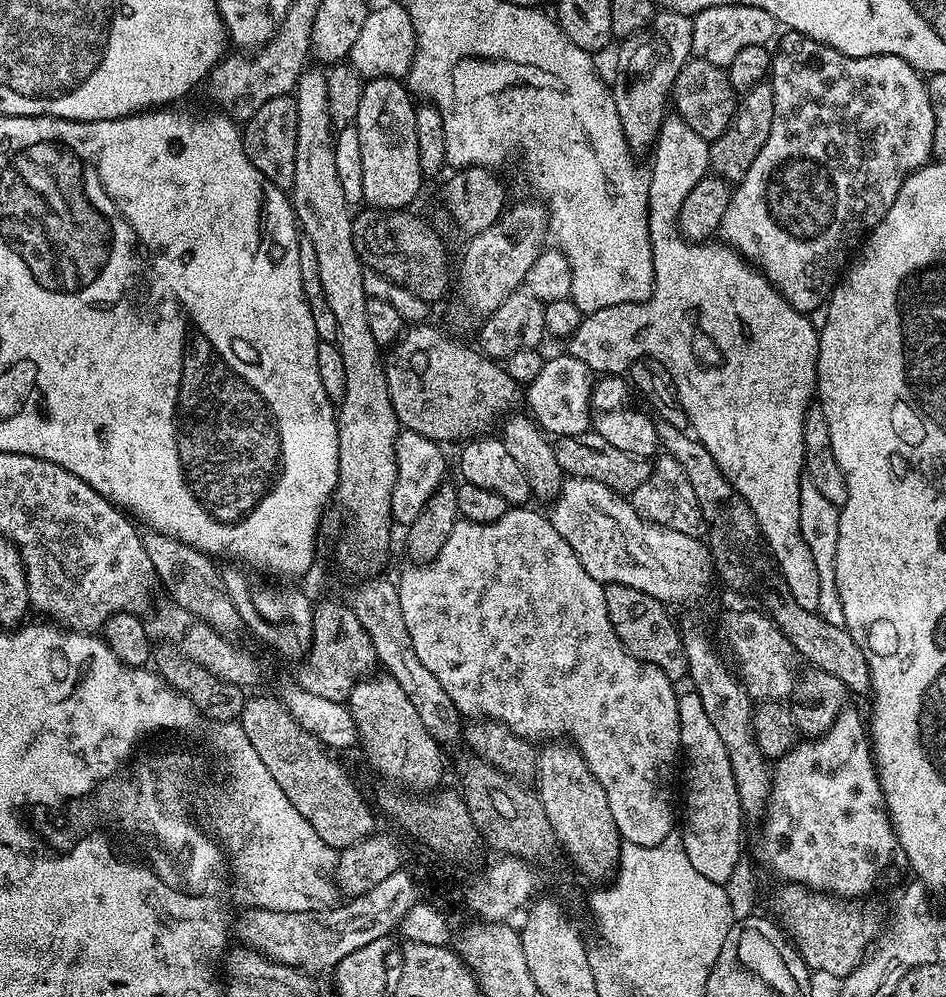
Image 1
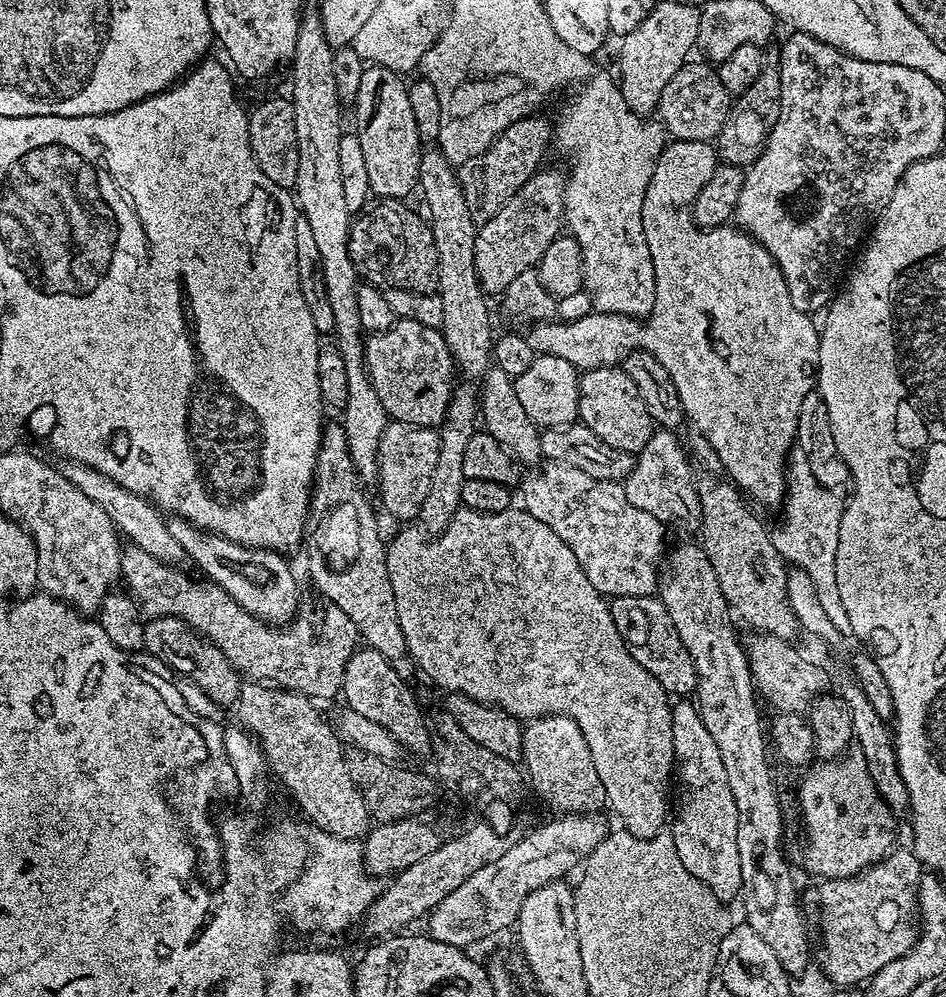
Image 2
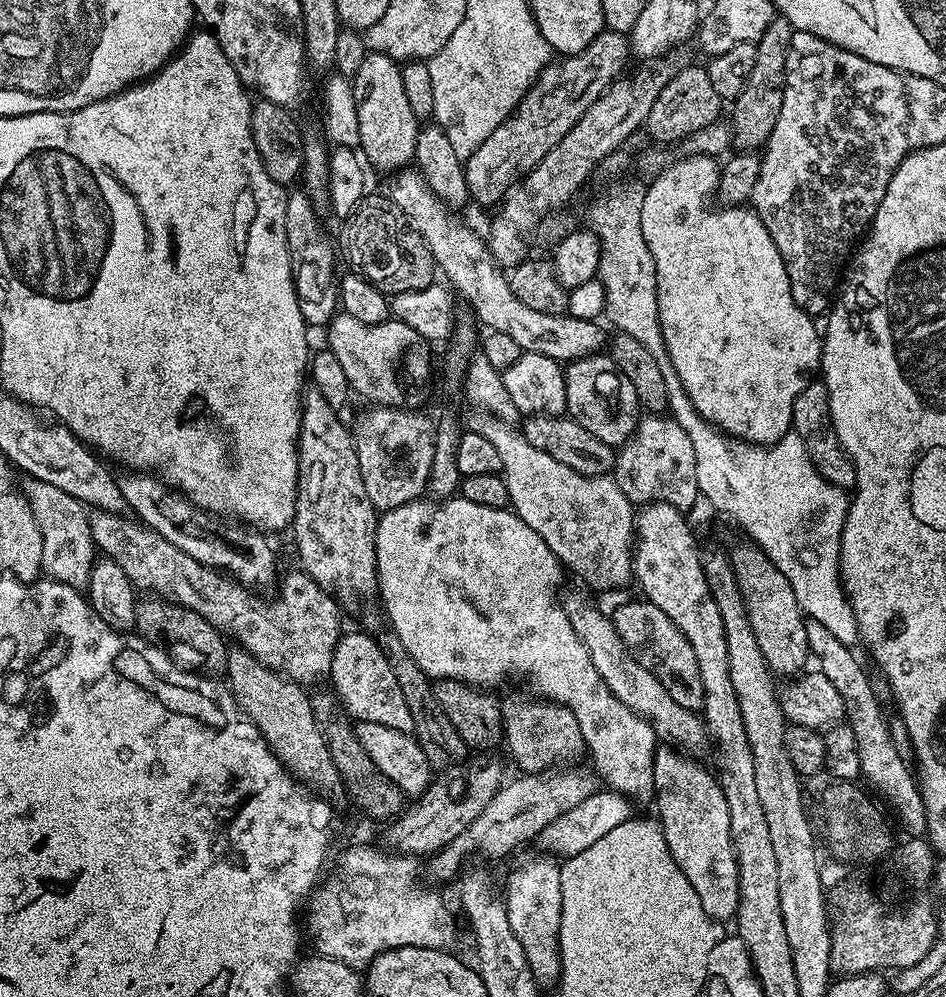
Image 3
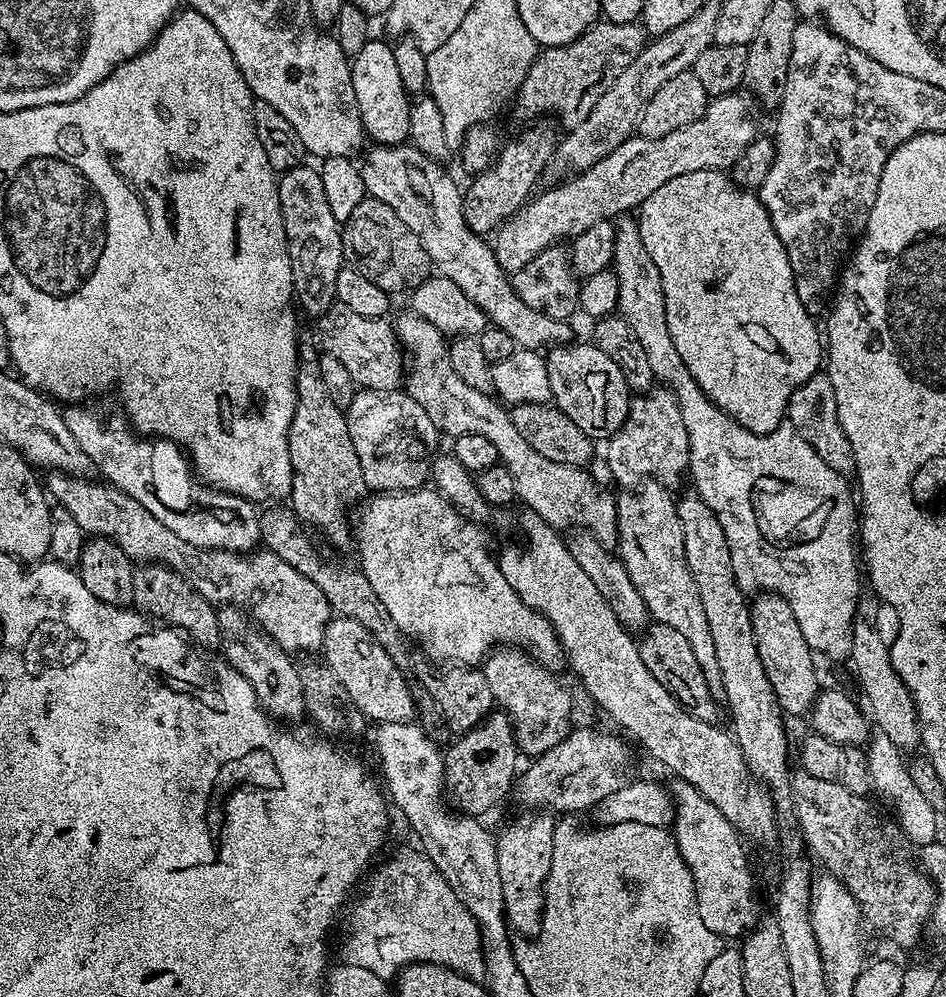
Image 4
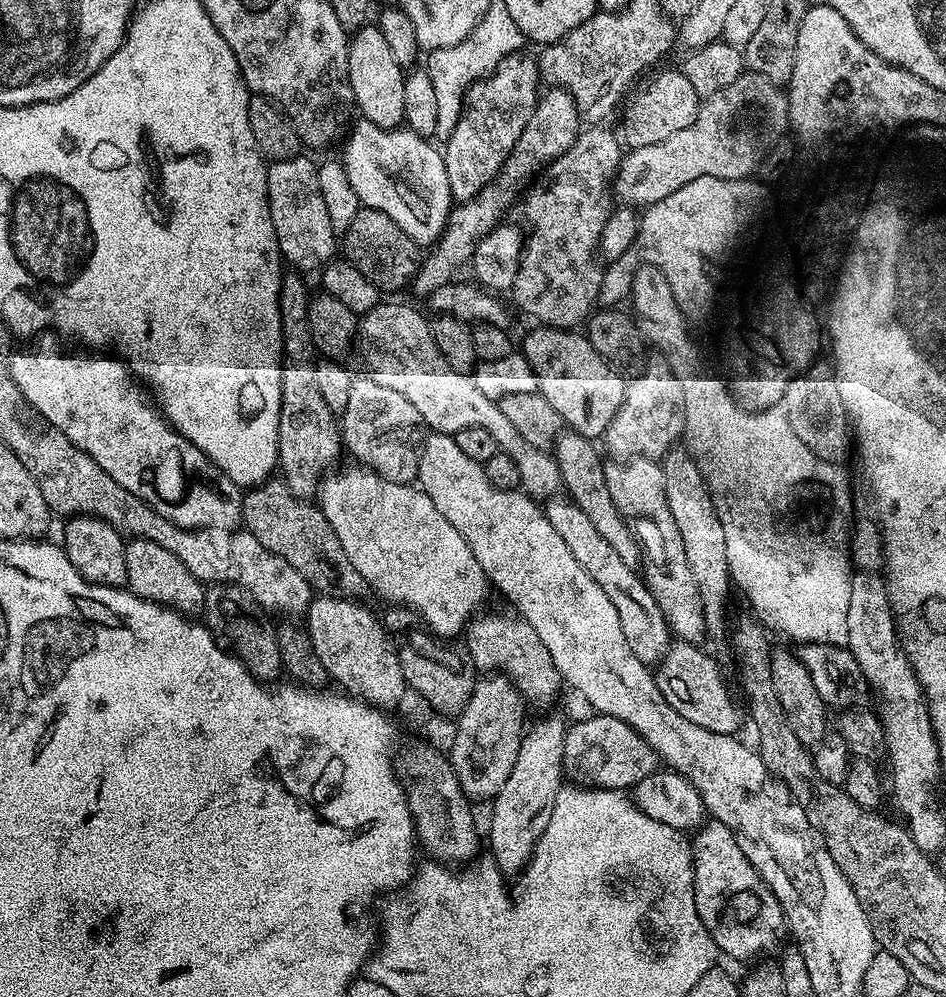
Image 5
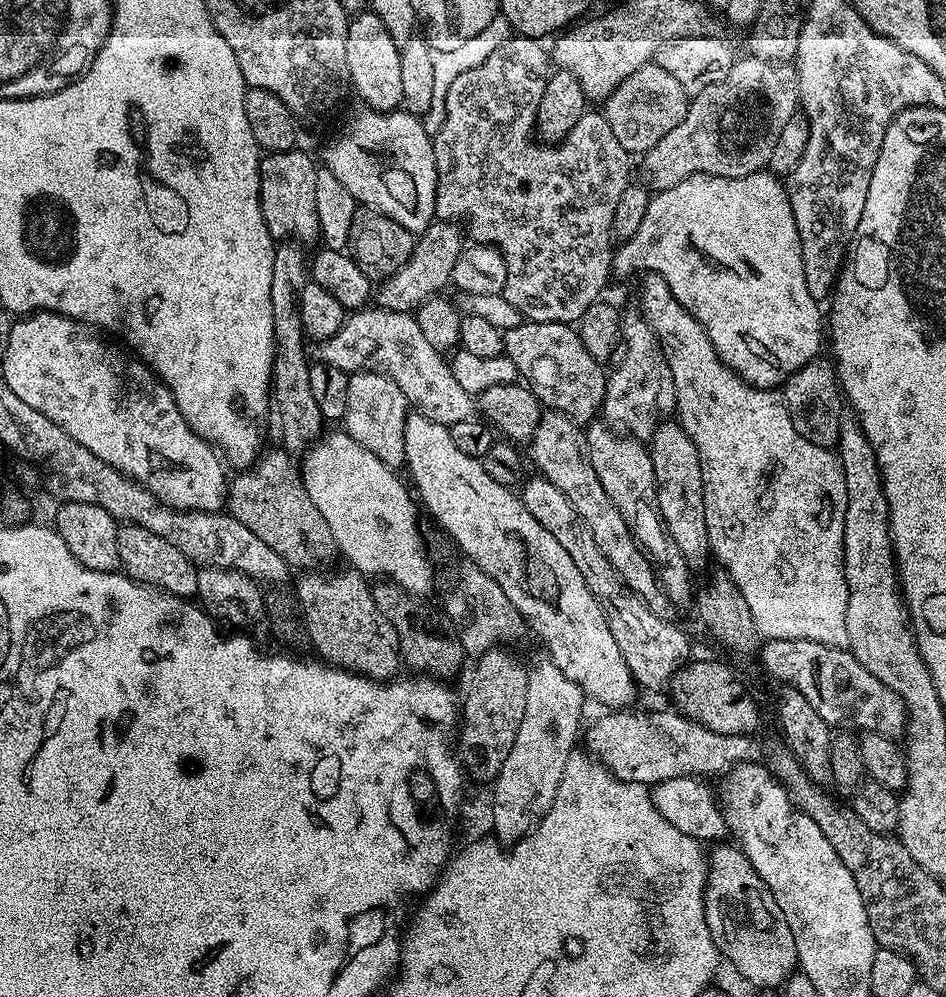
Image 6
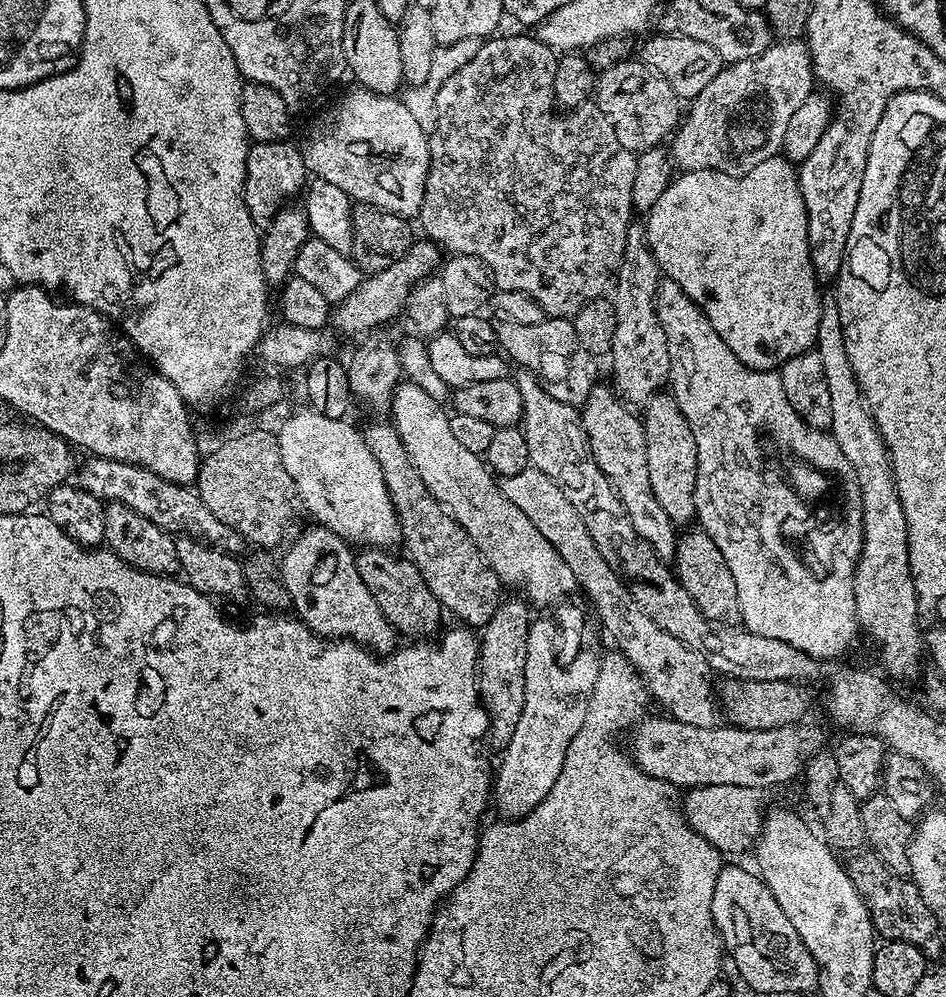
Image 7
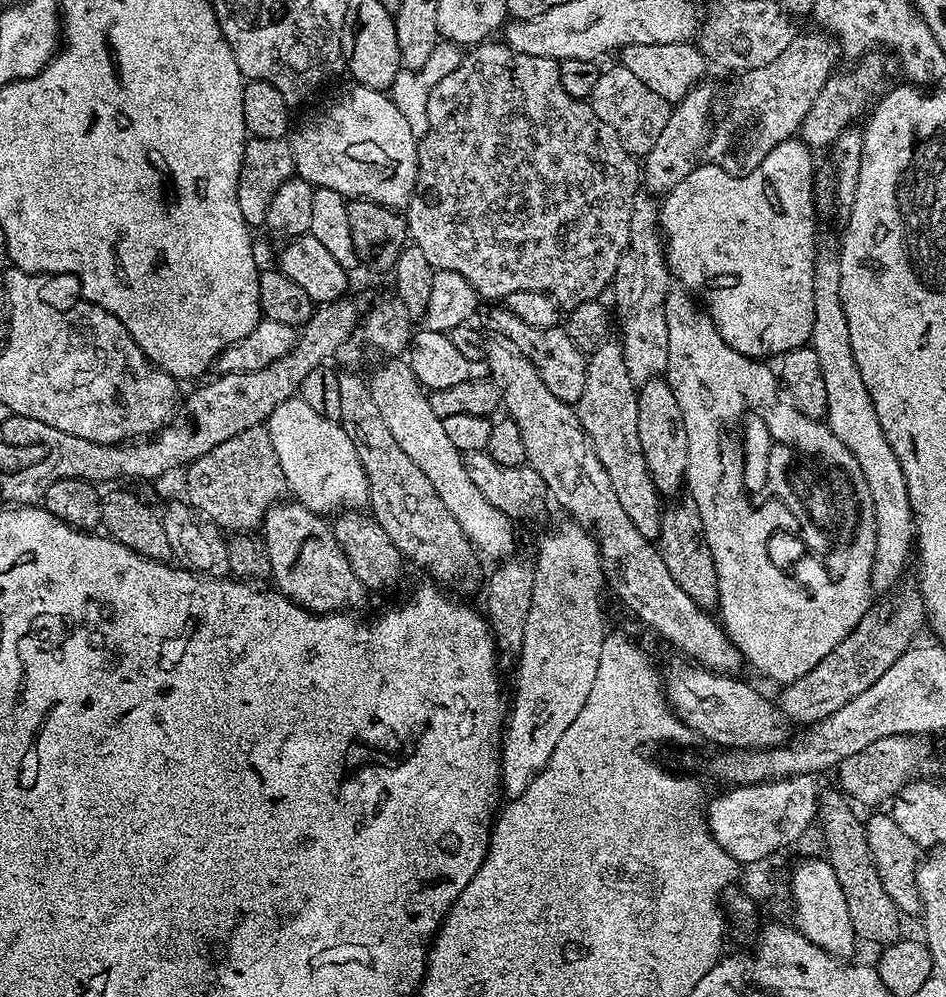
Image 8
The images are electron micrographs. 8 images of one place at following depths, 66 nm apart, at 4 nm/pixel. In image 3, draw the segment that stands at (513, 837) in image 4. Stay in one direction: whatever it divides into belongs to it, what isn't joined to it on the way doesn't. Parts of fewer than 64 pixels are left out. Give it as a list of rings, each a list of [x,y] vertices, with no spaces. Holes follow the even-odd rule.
[[[539,854],[533,860],[524,860],[508,876],[508,893],[502,899],[514,938],[522,942],[528,965],[537,981],[560,979],[560,915],[562,890],[560,889],[560,864],[551,855]]]

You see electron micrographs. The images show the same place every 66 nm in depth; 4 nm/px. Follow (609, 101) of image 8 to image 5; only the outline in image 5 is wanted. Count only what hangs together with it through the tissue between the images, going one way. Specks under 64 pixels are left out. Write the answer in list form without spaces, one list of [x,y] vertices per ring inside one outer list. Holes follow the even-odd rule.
[[[680,70],[658,73],[645,88],[638,89],[630,96],[626,100],[628,109],[624,112],[624,136],[622,132],[623,143],[629,149],[662,142],[670,138],[670,134],[686,130],[686,126],[694,122],[702,103],[702,98],[696,93],[694,86],[690,86],[690,78],[686,78]]]

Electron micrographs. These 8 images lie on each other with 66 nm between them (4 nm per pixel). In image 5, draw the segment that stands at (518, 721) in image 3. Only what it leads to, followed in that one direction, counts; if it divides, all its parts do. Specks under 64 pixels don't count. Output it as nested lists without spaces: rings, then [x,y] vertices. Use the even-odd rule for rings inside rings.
[[[480,616],[467,625],[466,651],[477,669],[485,673],[500,673],[507,676],[513,688],[525,701],[548,704],[562,689],[560,671],[550,658],[550,650],[542,646],[542,638],[522,619],[512,616]]]

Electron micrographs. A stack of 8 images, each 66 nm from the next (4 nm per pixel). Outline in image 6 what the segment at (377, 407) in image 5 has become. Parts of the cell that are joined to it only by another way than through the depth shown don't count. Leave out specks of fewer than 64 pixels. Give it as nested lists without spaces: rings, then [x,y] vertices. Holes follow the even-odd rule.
[[[365,370],[349,375],[343,431],[350,438],[354,438],[358,446],[370,450],[374,458],[378,458],[393,470],[404,464],[404,427],[409,415],[410,405],[398,382],[394,382],[383,371]]]

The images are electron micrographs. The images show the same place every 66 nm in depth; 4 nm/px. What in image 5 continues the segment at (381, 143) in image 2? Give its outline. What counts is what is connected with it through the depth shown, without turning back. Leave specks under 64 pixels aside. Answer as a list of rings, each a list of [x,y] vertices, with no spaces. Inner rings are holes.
[[[379,26],[359,28],[351,33],[348,41],[348,69],[350,86],[354,90],[355,107],[365,120],[374,122],[380,128],[398,128],[404,124],[404,77],[405,69],[394,62],[394,53],[386,38],[382,38]]]

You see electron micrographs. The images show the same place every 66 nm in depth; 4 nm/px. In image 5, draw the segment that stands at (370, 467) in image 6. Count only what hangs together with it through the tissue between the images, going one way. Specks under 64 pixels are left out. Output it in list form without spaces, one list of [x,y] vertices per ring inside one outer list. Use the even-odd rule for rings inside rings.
[[[363,466],[351,467],[341,467],[325,475],[318,489],[318,506],[324,511],[330,526],[334,526],[334,534],[338,534],[342,550],[346,550],[346,558],[354,562],[354,570],[362,574],[373,593],[376,591],[382,599],[392,600],[388,602],[418,614],[435,635],[452,638],[455,632],[463,633],[477,611],[475,608],[490,592],[488,577],[484,575],[482,566],[478,566],[466,538],[462,538],[462,534],[442,518],[438,506],[430,502],[419,486],[390,482]]]

